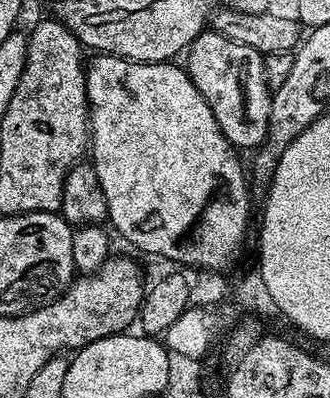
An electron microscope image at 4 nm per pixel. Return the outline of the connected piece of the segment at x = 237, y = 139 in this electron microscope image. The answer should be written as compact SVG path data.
M212 29L204 30L187 48L189 79L199 89L203 101L211 105L223 137L238 149L257 149L269 138L271 89L265 76L265 60L260 51L239 41L231 41Z

